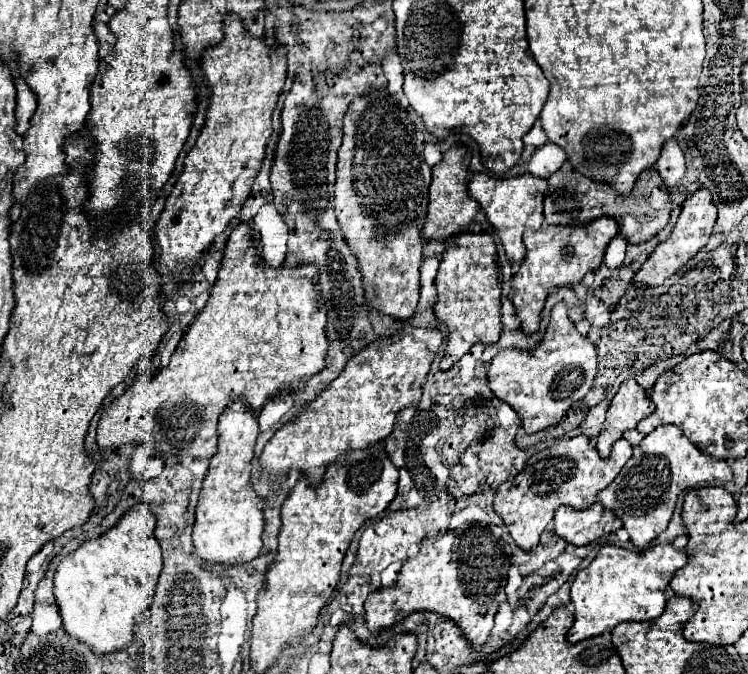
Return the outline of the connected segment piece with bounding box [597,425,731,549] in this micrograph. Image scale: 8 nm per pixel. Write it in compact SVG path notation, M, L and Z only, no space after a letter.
M661 425L651 431L637 447L633 457L625 463L617 479L609 483L597 497L607 509L611 509L627 529L631 543L645 549L659 533L663 533L671 521L677 497L689 489L709 481L729 481L731 467L723 459L705 455L685 433L675 425Z

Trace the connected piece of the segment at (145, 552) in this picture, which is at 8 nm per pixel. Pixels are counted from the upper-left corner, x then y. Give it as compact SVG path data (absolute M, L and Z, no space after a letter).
M137 503L119 519L117 525L113 525L101 537L85 541L59 563L55 573L55 599L63 615L65 631L87 643L95 653L125 649L135 635L135 615L143 613L153 601L159 573L161 547L155 539L155 513L145 503Z

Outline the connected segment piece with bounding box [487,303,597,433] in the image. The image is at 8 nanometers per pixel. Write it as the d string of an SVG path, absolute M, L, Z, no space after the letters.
M557 303L551 311L547 331L533 349L505 349L497 353L489 365L489 385L497 399L509 403L519 415L527 433L537 433L557 425L567 409L583 399L593 385L597 373L595 345L583 337L567 315L565 303Z

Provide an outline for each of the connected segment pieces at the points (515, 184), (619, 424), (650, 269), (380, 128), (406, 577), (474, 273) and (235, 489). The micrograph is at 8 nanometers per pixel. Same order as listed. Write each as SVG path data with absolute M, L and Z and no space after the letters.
M471 173L471 179L469 179L469 195L475 201L479 201L481 209L487 213L487 219L495 227L505 247L505 253L511 261L521 261L525 257L525 245L521 241L523 231L541 227L545 193L547 193L547 179L533 177L531 173L523 173L511 179L493 177L487 173Z
M625 379L615 395L615 399L609 405L607 421L603 425L601 435L597 437L597 451L603 457L609 457L611 445L621 439L621 435L627 429L635 429L637 423L651 415L655 411L655 405L649 397L649 393L633 379Z
M699 189L693 195L689 195L683 203L681 215L679 215L671 235L663 243L657 245L657 249L651 253L651 257L645 261L645 265L637 271L635 285L655 287L655 285L661 285L665 279L669 279L673 273L677 273L689 259L693 259L699 253L699 249L703 249L707 245L715 219L717 219L717 207L715 207L709 191Z
M375 89L353 99L343 131L335 213L345 241L357 253L367 307L373 305L373 311L409 319L419 303L421 229L431 183L431 167L425 163L423 147L433 135L425 131L423 119L411 107L401 107L387 89Z
M487 509L487 517L481 521L471 521L459 529L423 539L419 553L403 563L395 585L377 589L367 597L365 619L369 631L391 627L413 611L433 611L447 615L461 627L469 643L481 649L491 635L499 603L505 601L507 571L511 567L509 543L507 527L493 509Z
M459 231L459 235L451 235L451 239L445 239L445 253L439 265L439 273L435 277L437 285L437 301L435 301L435 315L439 323L447 327L447 349L441 359L441 369L447 371L453 363L457 363L463 355L469 353L469 349L475 343L491 345L501 335L501 273L497 265L497 247L493 241L493 235L485 231Z
M241 401L229 403L219 417L219 451L213 455L209 473L203 481L199 503L195 509L193 545L195 553L209 563L243 565L259 557L263 541L261 533L265 527L263 499L251 485L251 459L255 441L259 437L257 415Z

